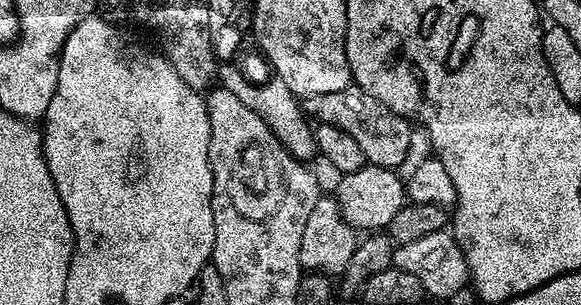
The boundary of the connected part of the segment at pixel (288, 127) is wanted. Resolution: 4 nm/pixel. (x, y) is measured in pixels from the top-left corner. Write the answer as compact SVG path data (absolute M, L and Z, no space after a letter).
M221 62L217 66L217 84L232 95L237 96L246 107L259 115L264 122L271 127L272 133L290 151L292 157L298 158L302 162L310 161L316 157L318 150L316 147L315 130L304 113L299 98L290 91L282 79L271 76L268 81L254 83L250 81L236 66L235 62Z

